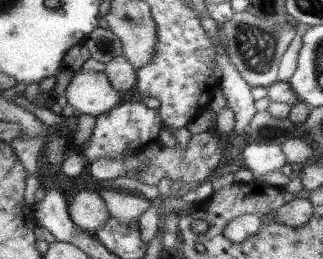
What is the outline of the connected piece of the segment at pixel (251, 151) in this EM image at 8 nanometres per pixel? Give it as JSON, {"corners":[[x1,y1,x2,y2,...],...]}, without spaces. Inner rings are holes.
{"corners":[[247,145,243,151,244,168,252,171,253,180,263,182,265,174,280,170,286,163,285,155,279,145]]}

